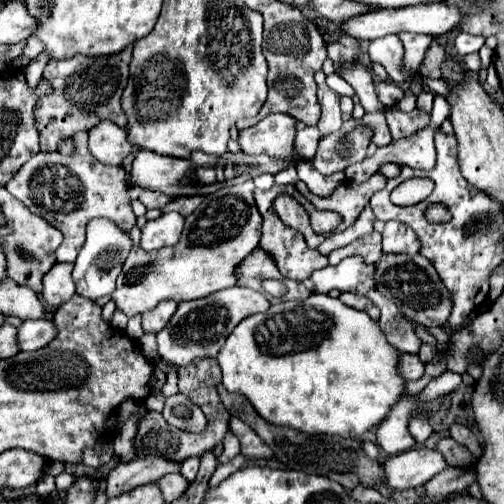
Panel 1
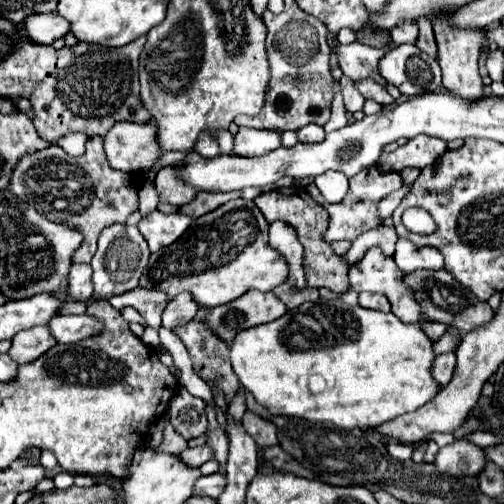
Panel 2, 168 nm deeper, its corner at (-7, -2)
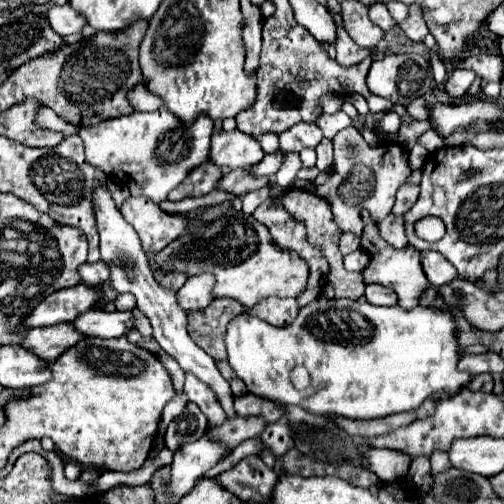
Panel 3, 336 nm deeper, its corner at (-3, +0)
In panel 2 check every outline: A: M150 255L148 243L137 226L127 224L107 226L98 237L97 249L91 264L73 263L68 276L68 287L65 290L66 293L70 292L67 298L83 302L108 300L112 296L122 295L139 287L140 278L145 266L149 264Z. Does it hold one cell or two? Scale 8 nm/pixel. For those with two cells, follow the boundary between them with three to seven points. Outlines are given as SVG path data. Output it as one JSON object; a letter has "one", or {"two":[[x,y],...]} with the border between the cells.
{"A":{"two":[[91,264],[92,282],[92,299]]}}

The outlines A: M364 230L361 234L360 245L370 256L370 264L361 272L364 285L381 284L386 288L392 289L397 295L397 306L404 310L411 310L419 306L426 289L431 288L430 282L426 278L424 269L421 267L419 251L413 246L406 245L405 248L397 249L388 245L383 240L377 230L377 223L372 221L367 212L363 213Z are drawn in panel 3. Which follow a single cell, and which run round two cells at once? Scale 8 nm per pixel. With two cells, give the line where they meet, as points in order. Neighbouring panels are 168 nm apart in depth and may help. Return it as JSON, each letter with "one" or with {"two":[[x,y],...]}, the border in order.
{"A":"one"}

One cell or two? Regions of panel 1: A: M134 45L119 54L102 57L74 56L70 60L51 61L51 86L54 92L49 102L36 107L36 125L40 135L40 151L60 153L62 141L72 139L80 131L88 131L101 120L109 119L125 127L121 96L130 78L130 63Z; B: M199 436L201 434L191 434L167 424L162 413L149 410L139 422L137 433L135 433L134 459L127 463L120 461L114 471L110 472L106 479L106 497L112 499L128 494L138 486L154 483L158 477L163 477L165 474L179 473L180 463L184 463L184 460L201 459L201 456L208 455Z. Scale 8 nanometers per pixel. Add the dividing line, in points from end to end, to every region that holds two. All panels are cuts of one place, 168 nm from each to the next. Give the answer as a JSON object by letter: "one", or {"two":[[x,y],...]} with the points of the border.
{"A":"one","B":{"two":[[134,459],[145,456],[159,456],[179,463]]}}

